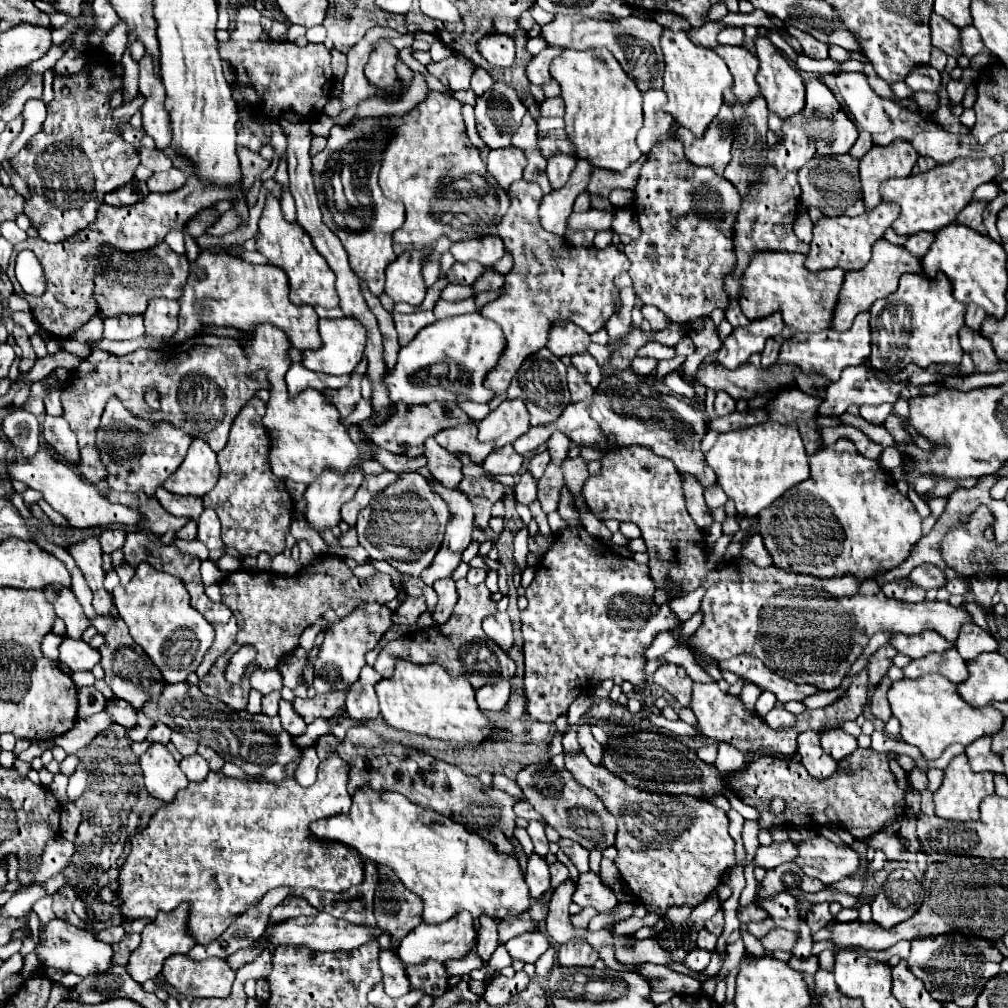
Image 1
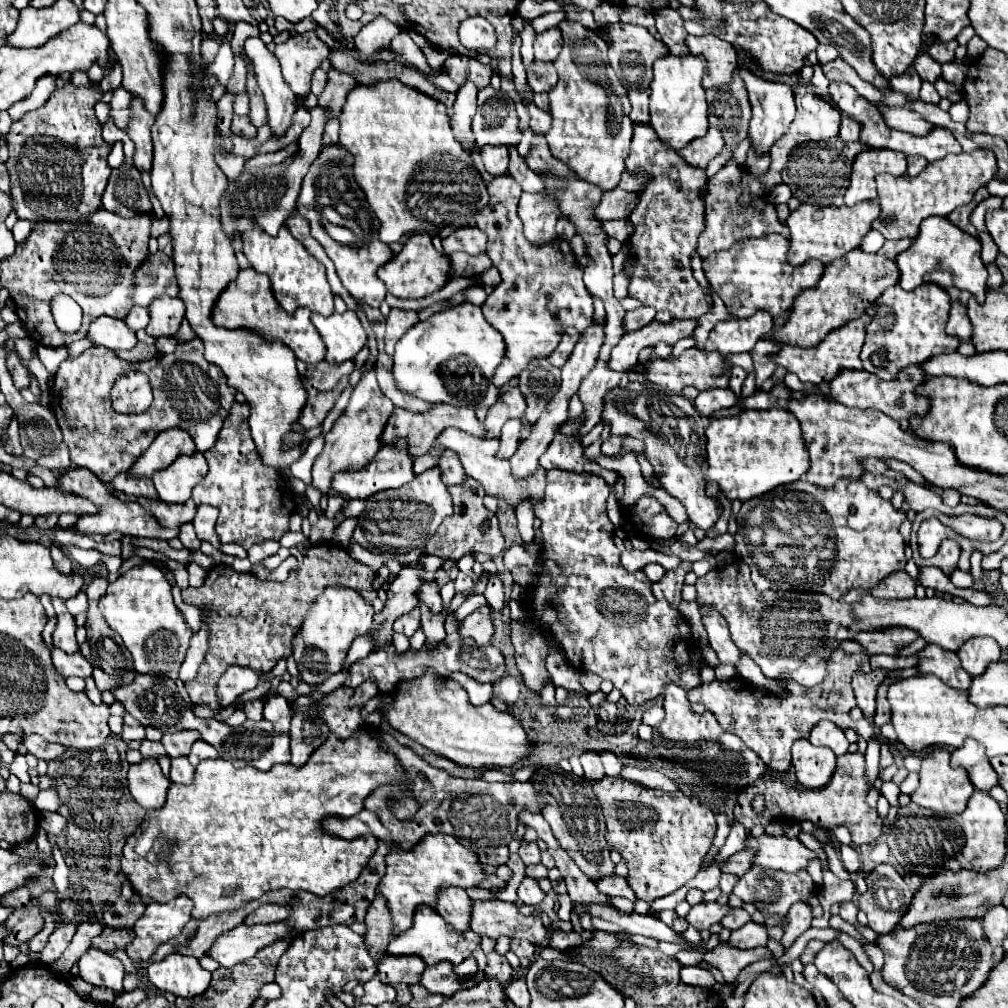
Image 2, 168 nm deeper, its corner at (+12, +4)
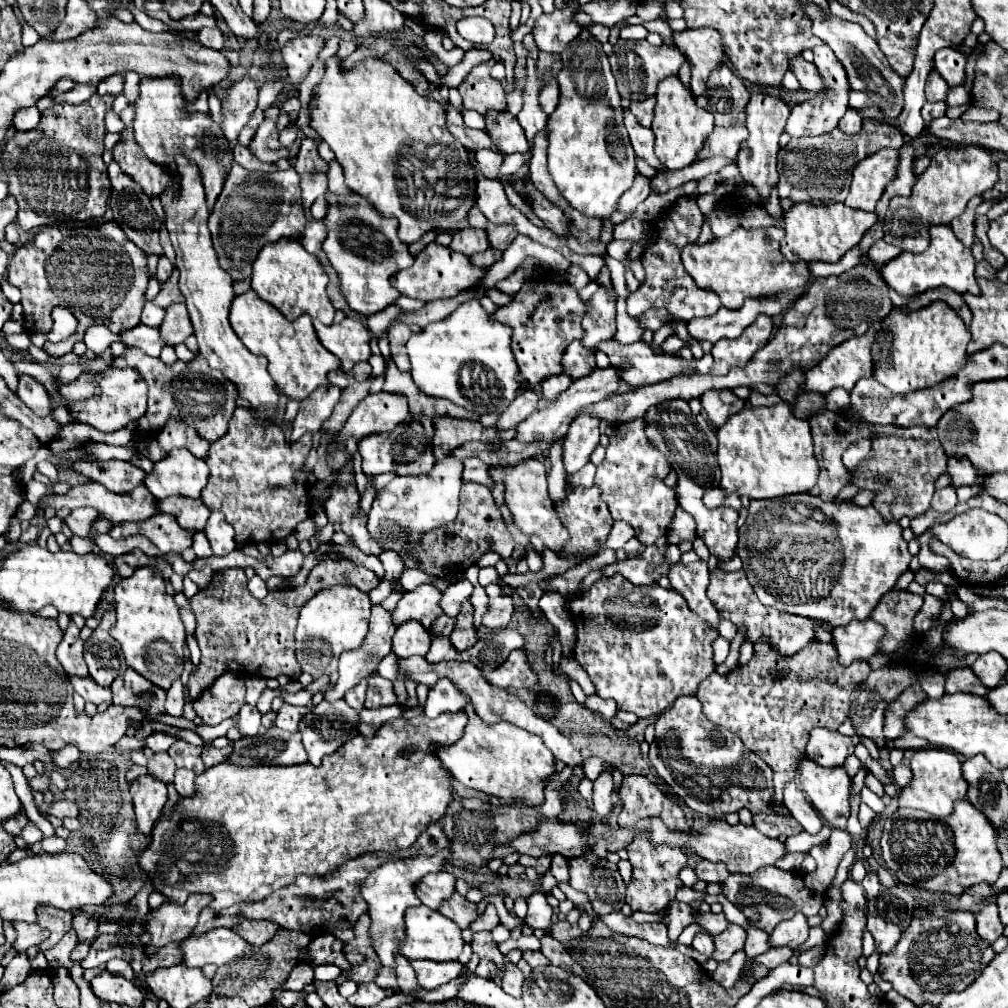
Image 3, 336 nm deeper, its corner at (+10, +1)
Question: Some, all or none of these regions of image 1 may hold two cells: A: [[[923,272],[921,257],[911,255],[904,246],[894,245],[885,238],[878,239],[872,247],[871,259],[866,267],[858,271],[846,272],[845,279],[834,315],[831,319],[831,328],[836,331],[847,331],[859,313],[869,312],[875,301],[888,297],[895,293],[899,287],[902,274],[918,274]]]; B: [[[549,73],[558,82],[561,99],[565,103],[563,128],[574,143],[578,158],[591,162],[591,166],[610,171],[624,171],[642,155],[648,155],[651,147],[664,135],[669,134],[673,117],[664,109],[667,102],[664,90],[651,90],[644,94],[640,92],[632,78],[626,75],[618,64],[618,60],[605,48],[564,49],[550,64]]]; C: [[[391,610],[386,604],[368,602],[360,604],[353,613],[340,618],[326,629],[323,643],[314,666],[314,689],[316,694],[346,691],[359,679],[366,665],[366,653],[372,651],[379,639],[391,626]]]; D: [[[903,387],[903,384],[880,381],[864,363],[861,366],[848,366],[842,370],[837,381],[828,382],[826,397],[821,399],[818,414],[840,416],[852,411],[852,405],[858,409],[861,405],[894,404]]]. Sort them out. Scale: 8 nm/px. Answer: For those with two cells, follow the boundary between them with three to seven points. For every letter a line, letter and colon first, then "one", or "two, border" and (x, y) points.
A: one
B: two, border (643, 94), (642, 123), (636, 135), (637, 145), (643, 154)
C: one
D: one

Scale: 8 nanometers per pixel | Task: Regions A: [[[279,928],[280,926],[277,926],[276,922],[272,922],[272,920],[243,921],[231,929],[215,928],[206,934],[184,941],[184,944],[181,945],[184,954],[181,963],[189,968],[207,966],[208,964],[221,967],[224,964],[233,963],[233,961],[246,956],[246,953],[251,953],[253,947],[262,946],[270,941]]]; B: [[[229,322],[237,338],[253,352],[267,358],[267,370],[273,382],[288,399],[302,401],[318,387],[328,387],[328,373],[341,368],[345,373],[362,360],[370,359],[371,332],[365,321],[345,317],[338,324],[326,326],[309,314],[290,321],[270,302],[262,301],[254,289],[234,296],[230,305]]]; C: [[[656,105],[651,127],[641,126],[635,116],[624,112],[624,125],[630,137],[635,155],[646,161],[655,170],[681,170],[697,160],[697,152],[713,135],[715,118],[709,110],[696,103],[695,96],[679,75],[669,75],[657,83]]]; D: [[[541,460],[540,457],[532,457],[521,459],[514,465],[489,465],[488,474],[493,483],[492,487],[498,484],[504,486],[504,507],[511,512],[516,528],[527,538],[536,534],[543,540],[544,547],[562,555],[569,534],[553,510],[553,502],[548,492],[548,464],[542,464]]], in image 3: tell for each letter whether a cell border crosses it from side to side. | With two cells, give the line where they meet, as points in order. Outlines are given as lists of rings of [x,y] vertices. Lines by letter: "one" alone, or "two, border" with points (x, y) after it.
A: two, border (230, 929), (234, 929), (252, 947)
B: two, border (313, 319), (311, 324), (320, 343), (338, 358), (341, 367)
C: two, border (651, 127), (650, 129), (654, 135), (653, 150), (665, 169)
D: one

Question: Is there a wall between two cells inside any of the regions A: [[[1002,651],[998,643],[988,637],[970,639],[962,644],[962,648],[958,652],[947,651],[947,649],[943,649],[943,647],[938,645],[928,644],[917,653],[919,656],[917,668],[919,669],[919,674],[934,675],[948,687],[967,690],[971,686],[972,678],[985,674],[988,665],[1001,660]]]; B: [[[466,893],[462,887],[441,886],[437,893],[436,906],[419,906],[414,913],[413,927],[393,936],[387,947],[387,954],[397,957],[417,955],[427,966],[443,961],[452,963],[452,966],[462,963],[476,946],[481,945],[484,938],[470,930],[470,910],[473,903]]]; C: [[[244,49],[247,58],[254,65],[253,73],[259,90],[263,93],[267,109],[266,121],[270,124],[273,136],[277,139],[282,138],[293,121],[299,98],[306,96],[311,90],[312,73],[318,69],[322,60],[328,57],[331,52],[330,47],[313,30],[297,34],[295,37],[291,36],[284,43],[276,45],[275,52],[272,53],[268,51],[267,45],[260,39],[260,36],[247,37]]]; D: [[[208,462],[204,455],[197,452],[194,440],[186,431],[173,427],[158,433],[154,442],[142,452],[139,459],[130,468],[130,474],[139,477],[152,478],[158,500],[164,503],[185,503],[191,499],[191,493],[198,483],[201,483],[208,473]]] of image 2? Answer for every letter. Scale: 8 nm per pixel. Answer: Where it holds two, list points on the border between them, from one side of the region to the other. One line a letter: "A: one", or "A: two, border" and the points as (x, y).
A: two, border (957, 652), (958, 661), (971, 678)
B: two, border (435, 907), (435, 910), (456, 930), (460, 932), (469, 930)
C: two, border (275, 52), (275, 57), (280, 65), (281, 75), (289, 89), (298, 98)
D: two, border (197, 453), (179, 455), (168, 466), (159, 470), (152, 478)

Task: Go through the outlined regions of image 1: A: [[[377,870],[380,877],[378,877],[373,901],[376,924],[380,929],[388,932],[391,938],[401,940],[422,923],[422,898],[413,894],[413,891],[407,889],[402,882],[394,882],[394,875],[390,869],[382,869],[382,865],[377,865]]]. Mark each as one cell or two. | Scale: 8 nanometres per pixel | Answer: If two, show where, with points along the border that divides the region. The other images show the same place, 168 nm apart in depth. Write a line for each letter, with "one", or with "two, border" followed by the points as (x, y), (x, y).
A: one

